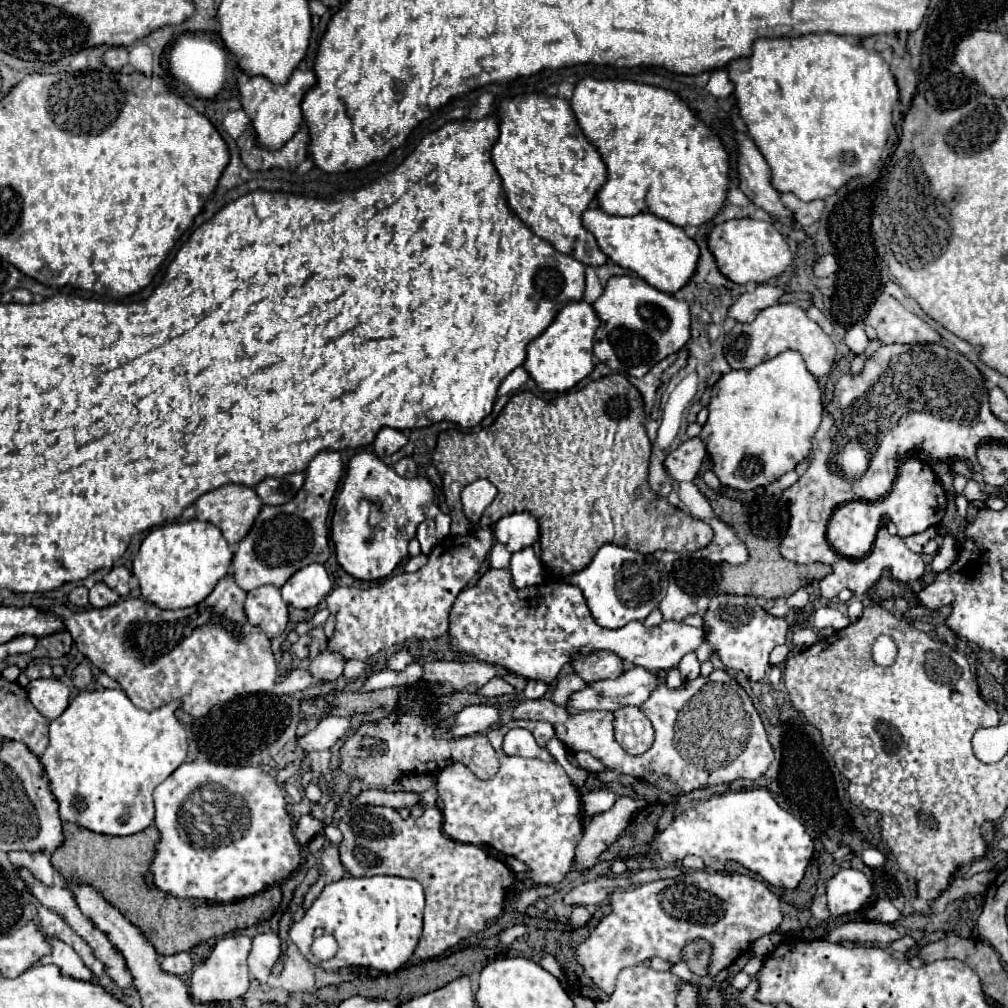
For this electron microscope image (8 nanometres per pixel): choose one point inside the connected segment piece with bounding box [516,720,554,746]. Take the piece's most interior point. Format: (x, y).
(542, 732)

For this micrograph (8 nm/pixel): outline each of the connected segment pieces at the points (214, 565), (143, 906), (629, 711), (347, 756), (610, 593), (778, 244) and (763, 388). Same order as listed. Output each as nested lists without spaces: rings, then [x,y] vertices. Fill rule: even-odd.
[[[172,522],[150,530],[144,538],[132,572],[140,580],[140,592],[164,610],[180,610],[200,604],[228,574],[232,552],[218,526],[210,522]]]
[[[64,824],[64,842],[54,850],[50,862],[54,870],[66,880],[84,882],[102,892],[104,900],[112,902],[156,948],[160,956],[172,956],[188,952],[192,946],[218,938],[236,930],[244,930],[262,920],[270,920],[280,904],[280,888],[268,888],[258,896],[250,896],[230,904],[206,904],[196,900],[180,900],[154,888],[148,874],[150,860],[154,856],[154,844],[160,832],[154,826],[132,836],[106,836],[84,830],[76,824]]]
[[[622,706],[614,710],[614,736],[628,754],[642,754],[654,742],[654,728],[650,720],[636,706]]]
[[[410,700],[402,706],[404,714],[390,714],[380,724],[362,724],[354,736],[346,738],[342,746],[342,770],[350,776],[360,778],[370,788],[388,788],[392,786],[402,774],[434,774],[440,772],[444,766],[452,762],[464,762],[478,778],[492,778],[498,770],[498,756],[490,746],[488,738],[482,734],[466,736],[458,740],[434,740],[434,726],[424,724],[422,718],[416,714],[420,706],[412,704]],[[364,738],[376,738],[380,742],[382,752],[372,752],[362,742]]]
[[[604,544],[594,554],[590,566],[570,574],[566,582],[578,586],[584,592],[592,616],[602,628],[622,628],[632,620],[644,620],[652,610],[658,608],[666,596],[668,572],[654,556],[646,556],[614,544]]]
[[[752,218],[728,220],[724,224],[714,226],[714,230],[708,236],[708,246],[718,262],[720,272],[736,284],[764,284],[768,280],[794,272],[794,256],[790,252],[790,246],[772,222]]]
[[[786,350],[752,370],[730,370],[714,384],[712,400],[708,404],[708,422],[702,428],[700,440],[706,444],[714,472],[724,486],[752,490],[772,484],[786,472],[794,470],[794,466],[808,456],[814,432],[822,420],[822,412],[824,404],[818,380],[808,372],[800,352]]]

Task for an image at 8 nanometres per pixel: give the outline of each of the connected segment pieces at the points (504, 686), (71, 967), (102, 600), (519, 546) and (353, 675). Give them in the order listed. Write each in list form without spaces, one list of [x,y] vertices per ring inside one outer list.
[[[492,678],[486,686],[482,686],[478,690],[482,696],[488,696],[488,698],[494,698],[494,696],[502,696],[502,694],[510,694],[512,692],[512,686],[508,682],[504,682],[502,678]]]
[[[48,936],[48,942],[52,946],[52,952],[50,952],[50,956],[44,956],[42,962],[56,964],[62,970],[62,974],[68,978],[96,982],[96,976],[92,974],[92,970],[88,970],[88,966],[82,962],[82,958],[76,954],[76,950],[72,946],[68,946],[66,942],[62,942],[54,936]]]
[[[98,582],[98,584],[94,584],[94,586],[90,588],[90,604],[92,604],[94,608],[112,606],[112,604],[116,604],[118,600],[120,600],[120,596],[118,596],[114,590],[110,590],[104,582]]]
[[[528,512],[510,514],[496,522],[494,536],[500,544],[508,546],[508,552],[520,552],[540,540],[540,526]]]
[[[346,660],[346,678],[356,680],[366,672],[366,664],[360,660]]]

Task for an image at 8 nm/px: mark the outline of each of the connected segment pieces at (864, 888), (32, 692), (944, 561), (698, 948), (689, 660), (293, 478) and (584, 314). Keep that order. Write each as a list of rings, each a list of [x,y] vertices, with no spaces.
[[[840,870],[836,876],[828,880],[828,910],[832,916],[850,914],[862,910],[872,898],[872,884],[860,870]]]
[[[38,678],[26,686],[34,708],[48,720],[56,720],[70,702],[68,686],[58,678]]]
[[[944,536],[944,542],[942,542],[942,546],[938,548],[938,552],[936,552],[934,560],[932,560],[932,572],[938,574],[940,570],[946,570],[948,566],[952,566],[956,556],[958,556],[956,540],[952,536]]]
[[[698,939],[684,948],[684,960],[692,968],[692,972],[696,972],[698,976],[708,975],[711,949],[710,944],[702,939]]]
[[[686,654],[680,664],[678,664],[678,670],[680,670],[680,676],[684,682],[692,682],[698,674],[700,674],[700,662],[696,658],[696,654]]]
[[[304,472],[286,474],[284,478],[264,478],[256,486],[256,494],[264,504],[278,506],[290,502],[296,496],[296,492],[302,488],[302,484],[304,484]]]
[[[584,300],[570,302],[556,314],[552,324],[528,344],[526,348],[528,356],[526,356],[524,368],[534,378],[540,390],[566,392],[594,370],[592,346],[594,346],[594,334],[598,326],[600,326],[600,318],[592,304]]]

